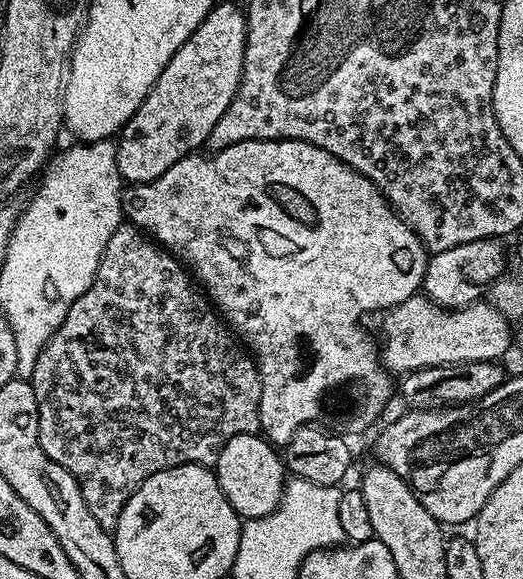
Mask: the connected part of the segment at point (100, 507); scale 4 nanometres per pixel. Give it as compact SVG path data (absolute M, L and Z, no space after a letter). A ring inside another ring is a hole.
M128 223L115 227L115 235L107 239L107 247L103 251L91 287L87 287L87 291L83 291L83 295L79 295L79 299L71 303L71 311L67 311L55 335L51 335L43 351L39 351L39 359L35 359L35 371L31 380L39 407L39 443L43 451L77 480L91 515L104 529L110 531L117 528L117 520L129 496L148 477L155 475L155 471L180 465L216 466L219 451L223 451L223 447L231 439L235 439L235 435L261 433L261 380L257 374L256 361L246 352L242 342L234 336L228 324L219 316L218 310L211 304L208 296L195 284L186 266L168 249L146 236L137 226Z

